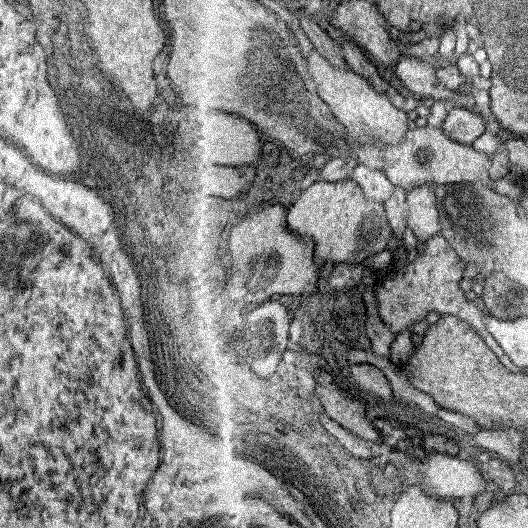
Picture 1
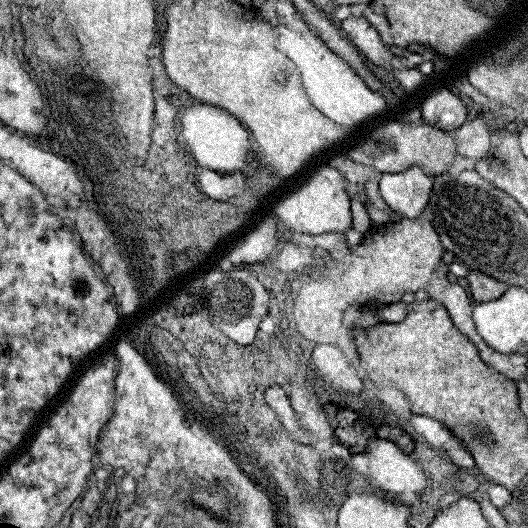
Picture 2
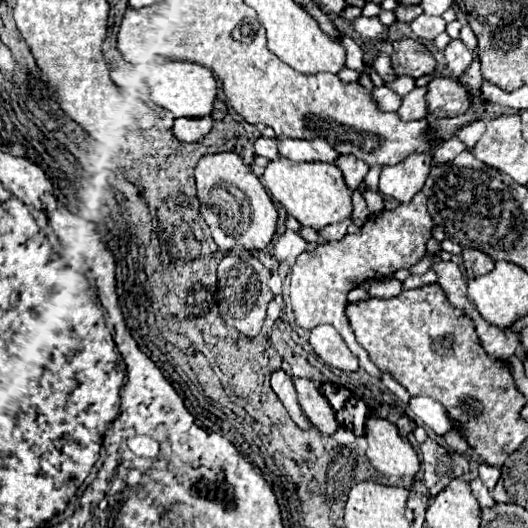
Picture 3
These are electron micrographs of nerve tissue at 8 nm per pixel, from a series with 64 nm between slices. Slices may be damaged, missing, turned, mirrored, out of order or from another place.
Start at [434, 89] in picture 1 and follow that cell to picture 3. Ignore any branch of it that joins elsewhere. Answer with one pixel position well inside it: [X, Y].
[372, 29]

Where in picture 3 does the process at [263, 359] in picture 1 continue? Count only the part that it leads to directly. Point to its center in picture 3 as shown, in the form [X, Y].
[243, 291]

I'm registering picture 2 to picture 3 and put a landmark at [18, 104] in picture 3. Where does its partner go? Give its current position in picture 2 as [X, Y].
[55, 98]

